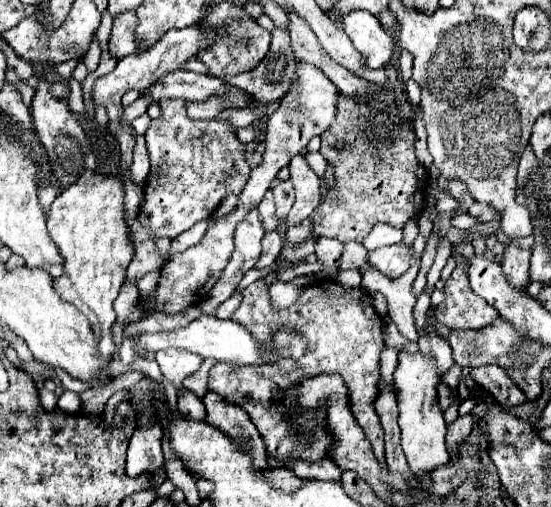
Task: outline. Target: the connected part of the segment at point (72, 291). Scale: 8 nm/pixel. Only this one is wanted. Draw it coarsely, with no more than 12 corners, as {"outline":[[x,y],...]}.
{"outline":[[84,172],[46,226],[64,258],[54,290],[112,358],[134,250],[122,180]]}

